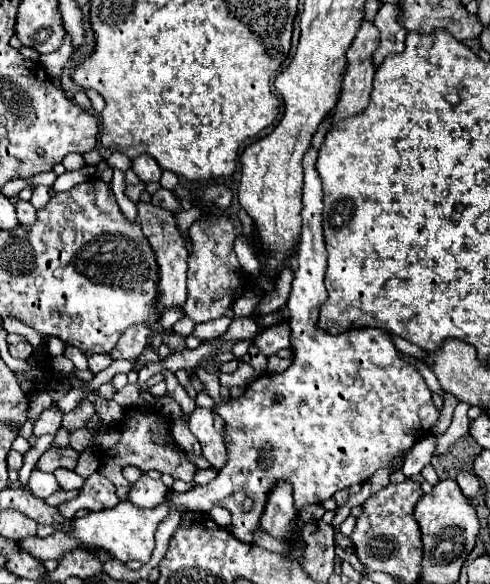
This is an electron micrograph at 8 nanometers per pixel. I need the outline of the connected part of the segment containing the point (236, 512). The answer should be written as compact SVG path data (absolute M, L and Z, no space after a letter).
M309 148L303 158L305 184L303 184L303 230L299 242L299 270L295 272L291 294L289 294L289 324L291 324L291 348L293 364L283 374L261 374L243 392L241 398L231 404L219 406L219 416L225 420L225 442L229 462L221 468L207 486L193 486L187 492L169 490L165 500L155 508L137 508L129 502L119 502L111 510L91 512L83 518L73 518L67 532L55 532L47 538L29 536L17 542L21 552L31 554L39 562L59 560L73 550L105 550L121 562L139 560L147 564L155 548L155 530L159 524L177 510L185 512L209 512L213 506L227 508L233 516L233 536L241 542L253 542L253 532L259 528L261 510L265 508L265 496L277 480L289 480L293 484L295 506L321 504L331 498L337 490L349 488L353 484L367 482L379 468L401 470L405 454L411 446L427 436L431 428L439 422L441 412L431 400L431 390L425 380L417 374L413 366L403 362L393 346L389 332L385 328L353 328L343 334L329 334L319 328L319 312L327 296L325 288L325 268L327 268L327 248L323 236L323 186L321 176L315 172L317 150Z

